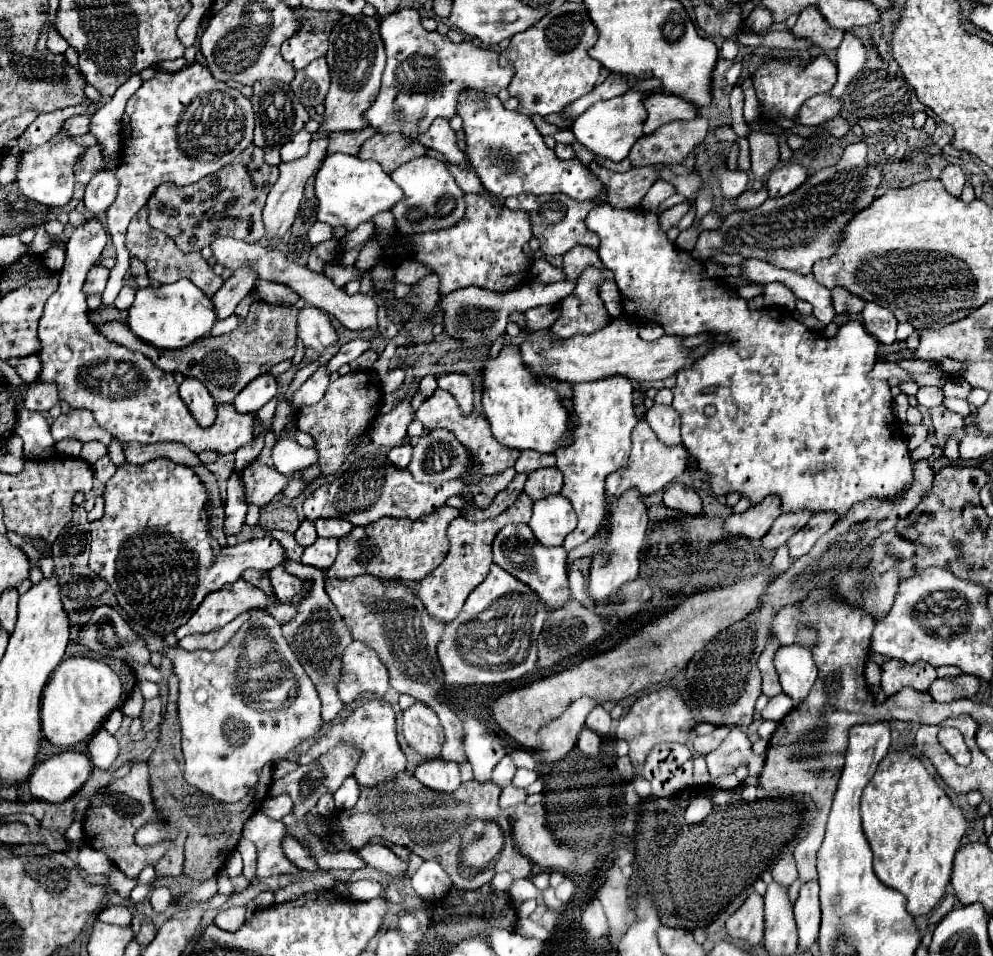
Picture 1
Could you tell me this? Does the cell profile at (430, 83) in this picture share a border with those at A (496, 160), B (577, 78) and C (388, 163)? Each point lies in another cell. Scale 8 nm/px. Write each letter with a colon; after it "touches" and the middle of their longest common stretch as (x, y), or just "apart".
A: touches (458, 104)
B: touches (512, 75)
C: touches (396, 134)

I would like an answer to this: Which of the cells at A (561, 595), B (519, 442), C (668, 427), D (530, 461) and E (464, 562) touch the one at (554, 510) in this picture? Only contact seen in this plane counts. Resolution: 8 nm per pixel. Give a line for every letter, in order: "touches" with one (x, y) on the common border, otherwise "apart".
A: touches (537, 539)
B: apart
C: apart
D: apart
E: touches (531, 512)

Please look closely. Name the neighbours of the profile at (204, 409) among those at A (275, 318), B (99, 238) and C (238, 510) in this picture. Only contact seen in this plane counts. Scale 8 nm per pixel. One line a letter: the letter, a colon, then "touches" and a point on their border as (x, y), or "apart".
A: touches (203, 384)
B: touches (193, 414)
C: apart

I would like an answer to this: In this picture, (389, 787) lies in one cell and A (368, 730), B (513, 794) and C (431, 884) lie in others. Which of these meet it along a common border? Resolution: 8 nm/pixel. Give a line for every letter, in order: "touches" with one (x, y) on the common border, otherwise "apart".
A: touches (384, 780)
B: touches (498, 799)
C: touches (441, 868)

